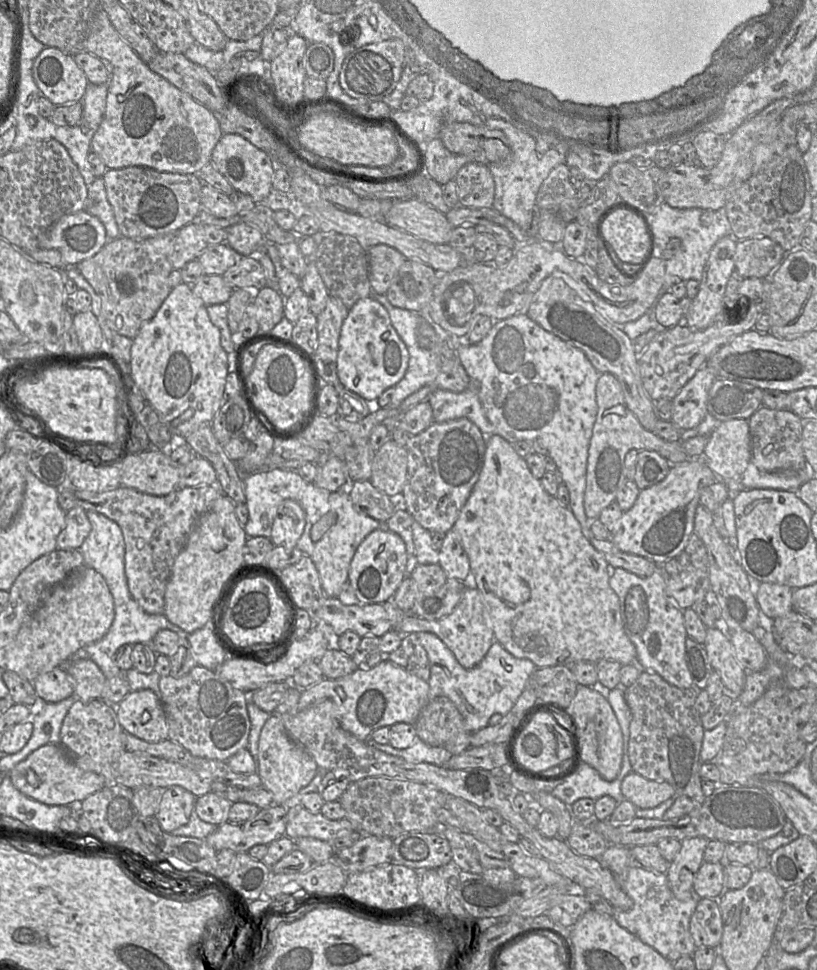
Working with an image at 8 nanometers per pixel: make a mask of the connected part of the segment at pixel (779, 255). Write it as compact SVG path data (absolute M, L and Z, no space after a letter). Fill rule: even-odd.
M767 237L737 241L735 271L744 278L768 279L786 256L785 250Z

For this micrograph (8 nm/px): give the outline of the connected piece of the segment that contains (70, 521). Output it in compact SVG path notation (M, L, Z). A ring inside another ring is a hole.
M75 506L66 512L65 527L56 539L57 549L79 549L90 530L91 524L86 516L86 511L80 506Z

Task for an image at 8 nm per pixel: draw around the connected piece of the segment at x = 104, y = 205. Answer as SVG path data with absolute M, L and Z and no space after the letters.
M98 177L88 186L85 210L101 220L109 240L114 240L121 236L113 208L108 201L103 178Z

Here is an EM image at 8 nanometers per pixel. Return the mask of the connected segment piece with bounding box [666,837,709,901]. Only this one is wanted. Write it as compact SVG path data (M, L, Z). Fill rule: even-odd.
M703 837L684 839L681 841L681 849L670 863L666 872L669 887L674 896L681 901L696 897L693 882L704 862L704 851L708 841Z

